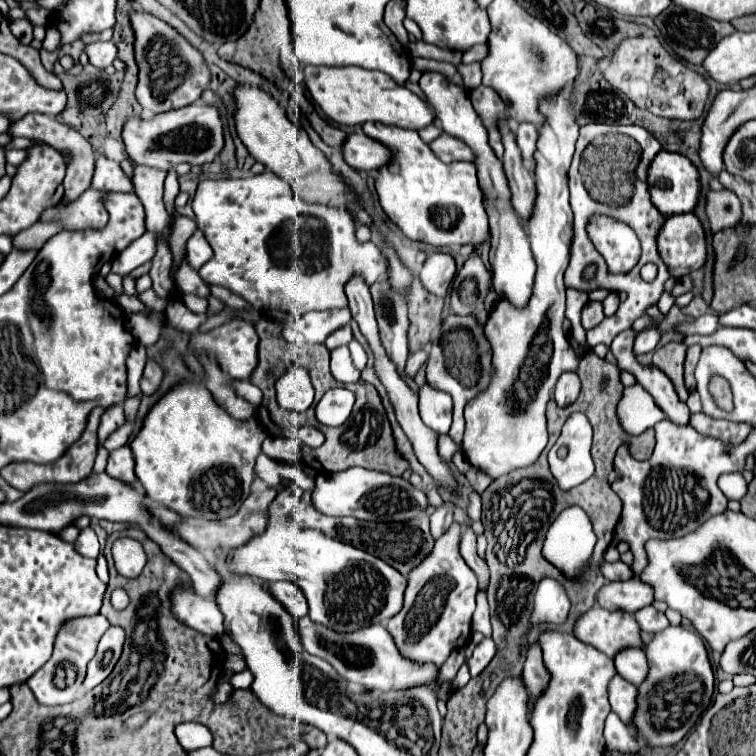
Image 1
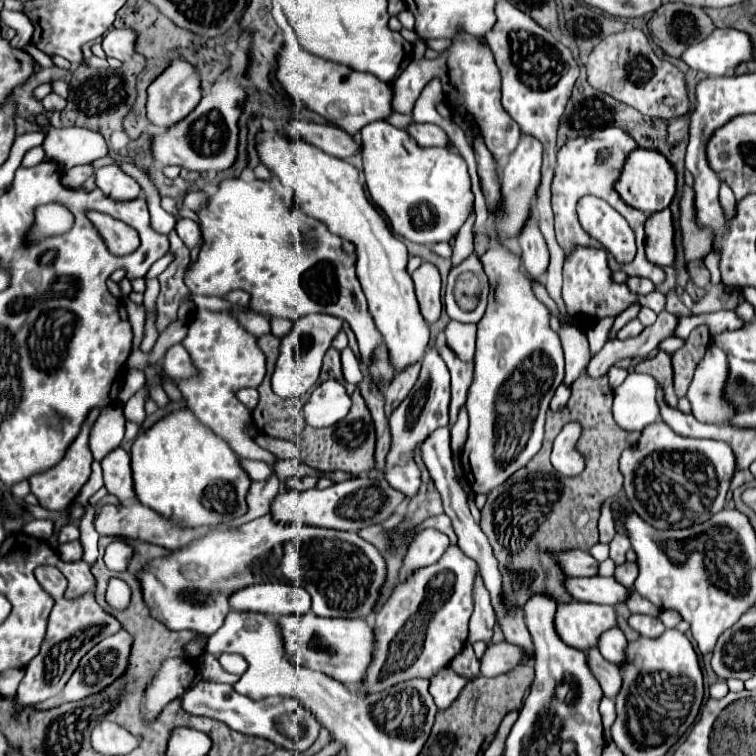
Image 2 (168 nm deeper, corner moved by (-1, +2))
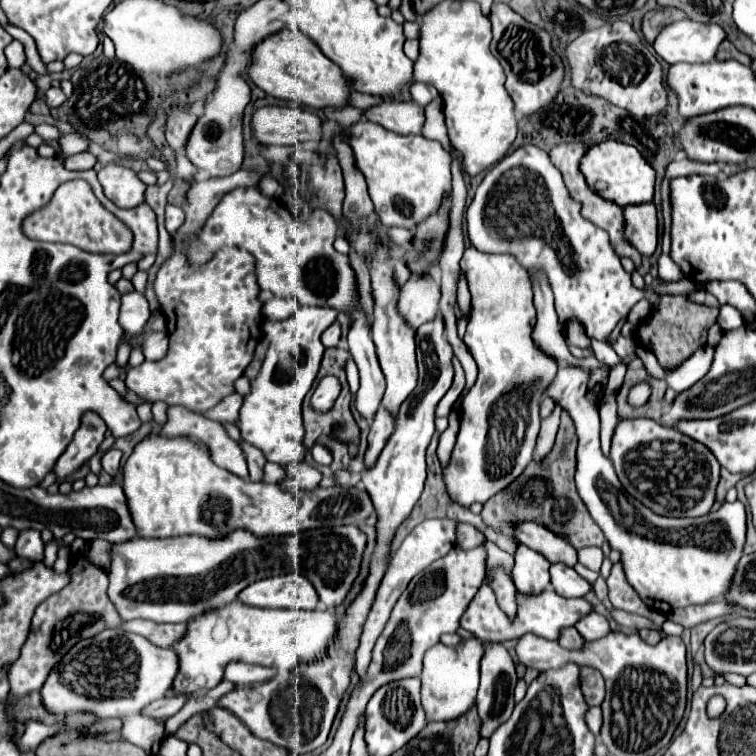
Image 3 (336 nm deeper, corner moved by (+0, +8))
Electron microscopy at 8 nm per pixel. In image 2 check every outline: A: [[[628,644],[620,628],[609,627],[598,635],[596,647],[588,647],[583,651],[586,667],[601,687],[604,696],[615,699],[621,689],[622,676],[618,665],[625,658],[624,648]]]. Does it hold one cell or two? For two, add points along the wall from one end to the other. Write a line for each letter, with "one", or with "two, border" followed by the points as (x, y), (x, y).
A: two, border (596, 646), (603, 657), (617, 665)

